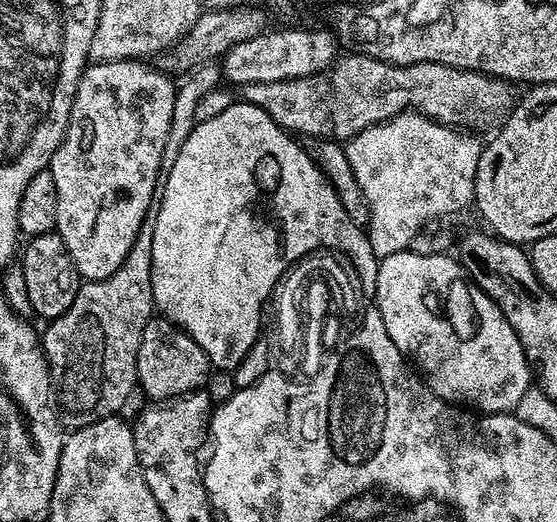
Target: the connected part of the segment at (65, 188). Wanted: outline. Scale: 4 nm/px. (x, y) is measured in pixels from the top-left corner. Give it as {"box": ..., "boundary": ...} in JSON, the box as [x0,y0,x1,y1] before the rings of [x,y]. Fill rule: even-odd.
{"box":[50,61,177,282],"boundary":[[[147,61],[85,65],[76,95],[72,97],[72,111],[64,139],[50,163],[58,196],[55,233],[66,244],[70,260],[74,260],[76,270],[84,280],[97,282],[118,272],[142,228],[150,200],[158,194],[158,183],[162,178],[162,148],[166,148],[166,136],[170,133],[170,120],[174,116],[177,83],[157,70],[155,65],[148,63],[147,66],[144,62]]]}

